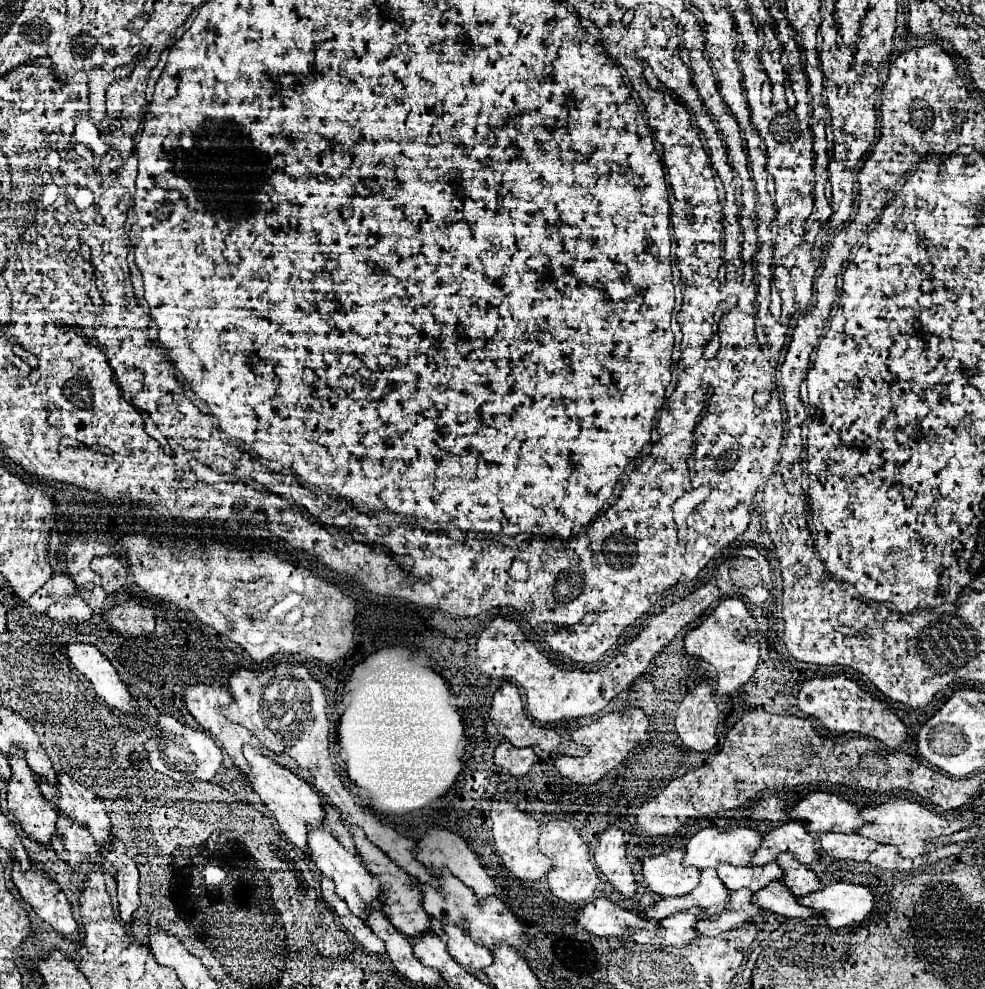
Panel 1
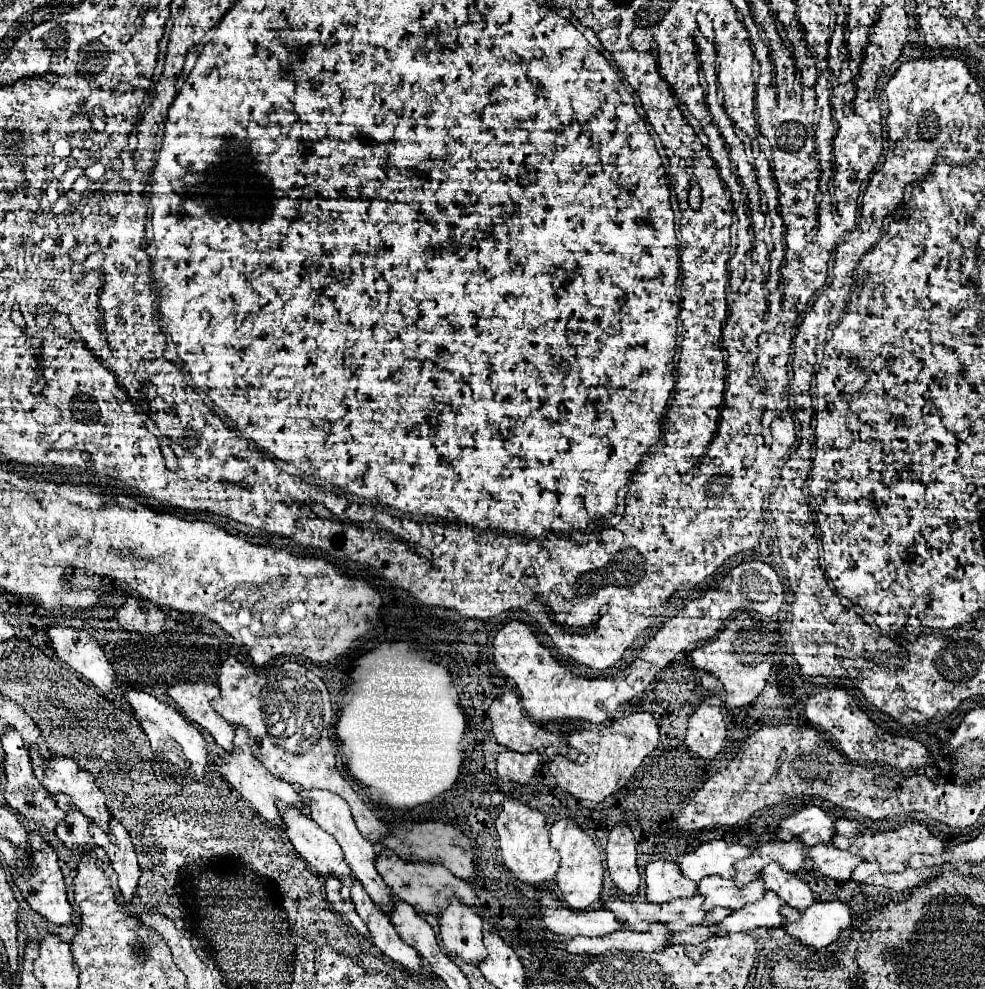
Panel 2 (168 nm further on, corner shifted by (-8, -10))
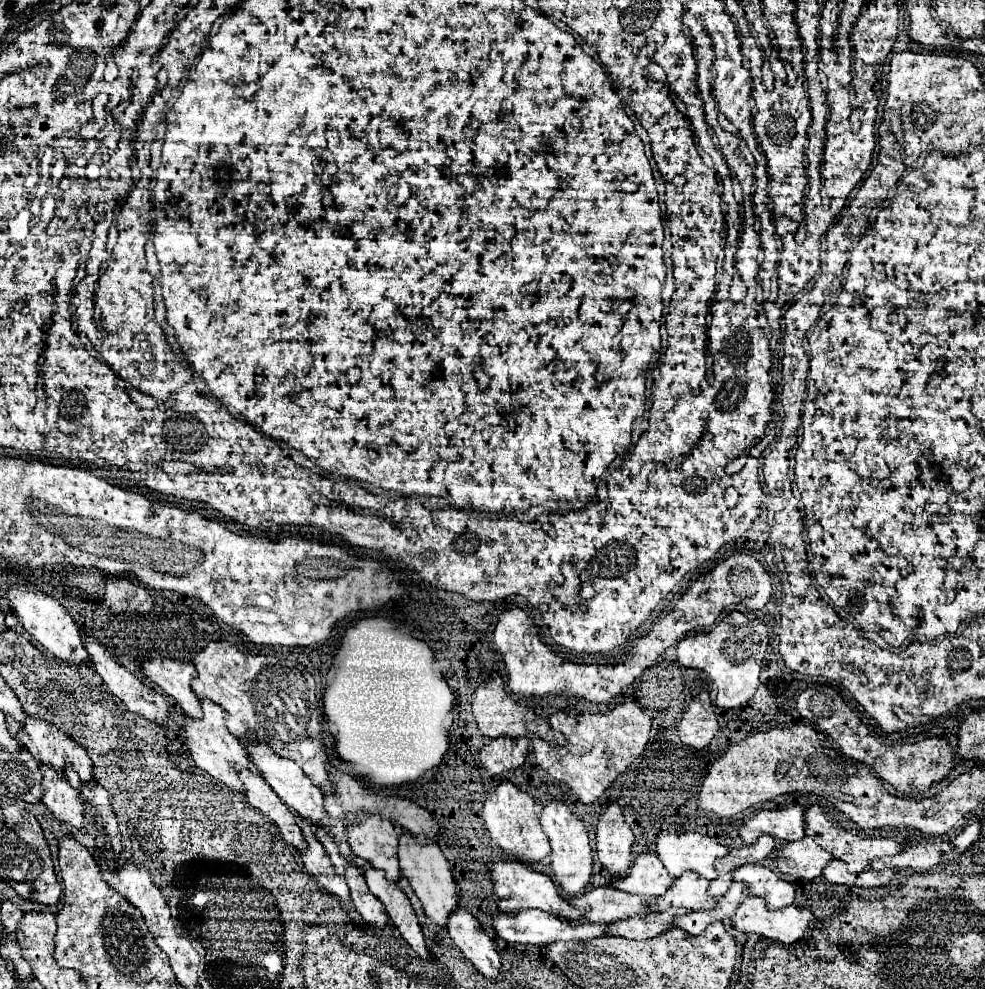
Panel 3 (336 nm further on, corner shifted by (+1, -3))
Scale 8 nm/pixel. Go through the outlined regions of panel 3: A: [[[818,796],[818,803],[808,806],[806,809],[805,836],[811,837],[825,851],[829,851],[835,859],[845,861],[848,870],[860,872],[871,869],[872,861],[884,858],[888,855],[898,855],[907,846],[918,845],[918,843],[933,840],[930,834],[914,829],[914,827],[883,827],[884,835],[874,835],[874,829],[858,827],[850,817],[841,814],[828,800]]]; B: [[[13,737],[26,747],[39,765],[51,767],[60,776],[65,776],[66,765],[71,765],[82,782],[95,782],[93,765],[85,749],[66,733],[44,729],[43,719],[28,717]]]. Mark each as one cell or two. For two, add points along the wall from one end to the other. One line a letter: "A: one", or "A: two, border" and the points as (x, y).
A: one
B: one

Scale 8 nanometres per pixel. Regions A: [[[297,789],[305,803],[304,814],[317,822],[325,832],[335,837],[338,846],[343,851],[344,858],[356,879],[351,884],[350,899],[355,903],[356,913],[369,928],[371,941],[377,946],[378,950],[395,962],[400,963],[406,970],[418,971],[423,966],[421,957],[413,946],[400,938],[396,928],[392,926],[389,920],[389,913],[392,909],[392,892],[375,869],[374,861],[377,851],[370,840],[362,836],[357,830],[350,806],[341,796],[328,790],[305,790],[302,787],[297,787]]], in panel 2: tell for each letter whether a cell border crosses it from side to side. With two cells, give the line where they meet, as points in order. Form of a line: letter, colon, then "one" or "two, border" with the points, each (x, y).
A: two, border (356, 878), (367, 895), (388, 915)

